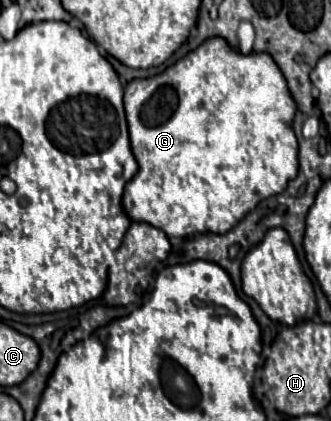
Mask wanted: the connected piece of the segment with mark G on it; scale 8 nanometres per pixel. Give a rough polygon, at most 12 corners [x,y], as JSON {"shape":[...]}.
{"shape":[[269,53],[125,87],[129,219],[223,235],[297,175]]}

